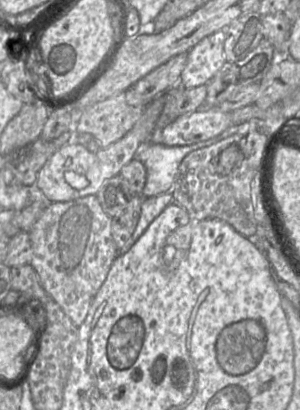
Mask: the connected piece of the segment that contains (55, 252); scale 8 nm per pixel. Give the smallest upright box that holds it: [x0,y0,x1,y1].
[29,195,119,327]

